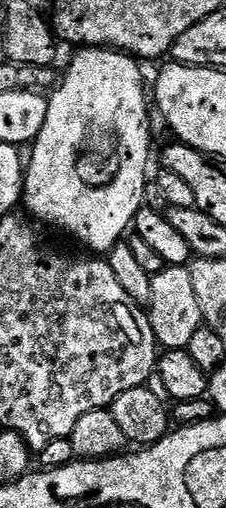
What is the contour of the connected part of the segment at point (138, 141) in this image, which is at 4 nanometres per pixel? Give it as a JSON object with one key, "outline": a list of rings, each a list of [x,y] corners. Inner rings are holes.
{"outline":[[[81,48],[69,62],[65,70],[65,79],[48,95],[49,107],[47,120],[43,120],[43,128],[39,132],[36,142],[32,143],[33,155],[28,155],[25,172],[24,209],[29,209],[30,219],[42,222],[45,226],[54,226],[65,234],[70,234],[77,242],[86,246],[86,251],[97,256],[108,255],[130,233],[131,227],[137,221],[137,214],[145,205],[145,183],[149,170],[149,106],[145,103],[145,82],[141,79],[138,59],[119,50],[108,48]]]}

